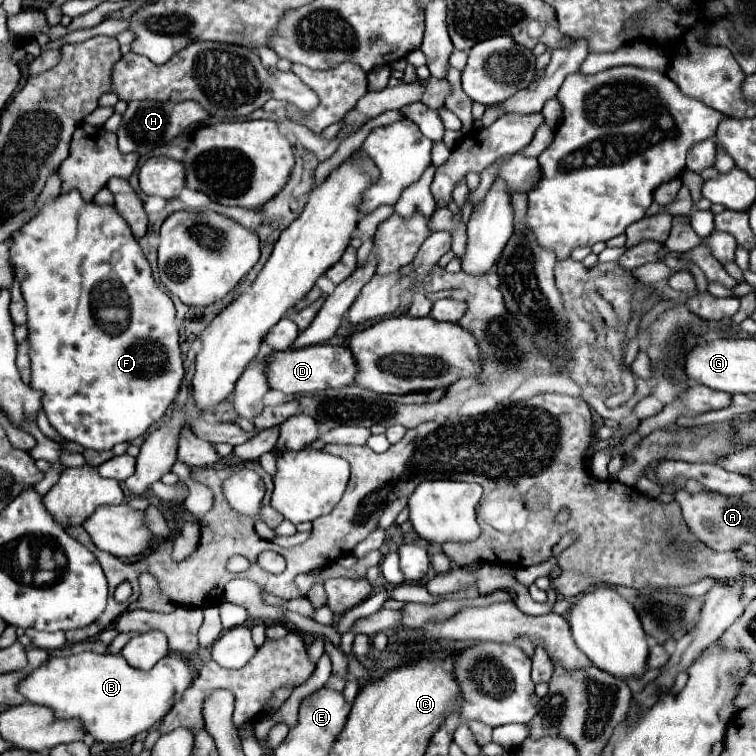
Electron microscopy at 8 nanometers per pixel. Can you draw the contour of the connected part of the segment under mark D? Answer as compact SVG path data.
M310 345L300 349L286 349L286 351L272 351L264 357L264 375L270 389L282 391L286 395L296 393L314 393L328 387L346 387L352 385L356 373L356 363L352 353L346 347L334 345Z

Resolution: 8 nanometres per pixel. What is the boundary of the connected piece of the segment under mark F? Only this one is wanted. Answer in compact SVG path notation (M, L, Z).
M70 191L66 195L58 195L54 201L46 203L40 209L40 213L18 231L18 235L14 237L14 243L10 247L10 253L12 253L12 261L14 261L14 269L16 269L16 279L22 283L22 295L24 295L26 307L28 307L28 327L30 327L28 339L30 339L30 369L32 369L30 387L44 393L42 409L48 415L50 425L64 439L74 441L78 445L82 445L84 449L94 449L94 451L108 451L122 441L130 443L136 437L144 435L154 423L158 423L164 417L168 407L174 403L180 383L184 379L184 367L182 367L182 351L180 351L174 303L156 285L156 281L150 273L150 265L148 265L146 257L142 255L140 245L134 239L128 223L116 213L114 207L86 203L86 201L82 201L78 191Z

